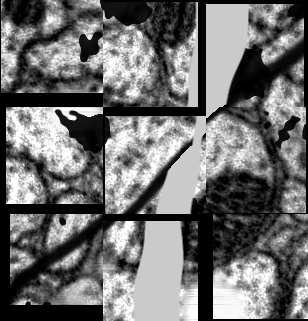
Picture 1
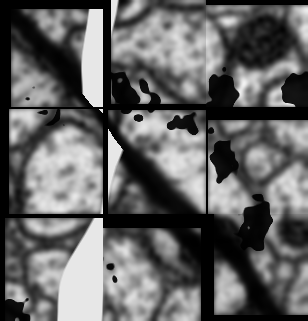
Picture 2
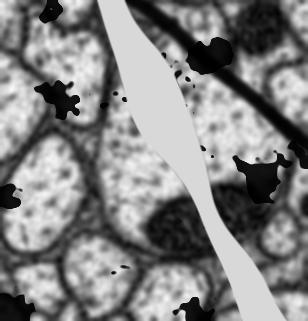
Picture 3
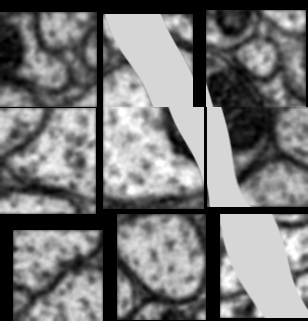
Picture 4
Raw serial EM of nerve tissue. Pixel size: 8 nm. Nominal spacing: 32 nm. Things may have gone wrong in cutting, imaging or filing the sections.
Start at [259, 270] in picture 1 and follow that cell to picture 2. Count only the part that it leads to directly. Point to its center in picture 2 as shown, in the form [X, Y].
[193, 320]

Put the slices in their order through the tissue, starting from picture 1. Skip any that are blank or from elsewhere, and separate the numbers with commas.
1, 2, 3, 4

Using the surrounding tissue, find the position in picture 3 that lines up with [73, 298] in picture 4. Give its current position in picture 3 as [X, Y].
[16, 87]

